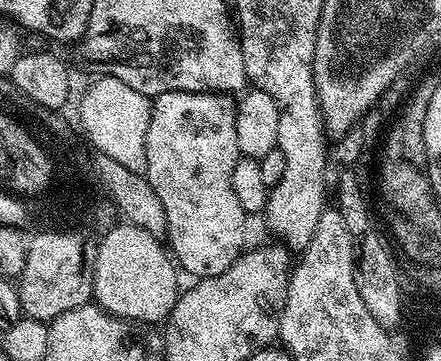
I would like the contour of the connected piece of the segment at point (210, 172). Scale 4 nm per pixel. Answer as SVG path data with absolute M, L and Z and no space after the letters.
M166 91L152 101L149 129L146 131L146 176L153 185L166 217L166 245L175 264L192 279L222 275L230 263L240 256L244 245L242 203L234 196L232 176L241 159L236 130L237 102L226 93L195 93L194 91Z

